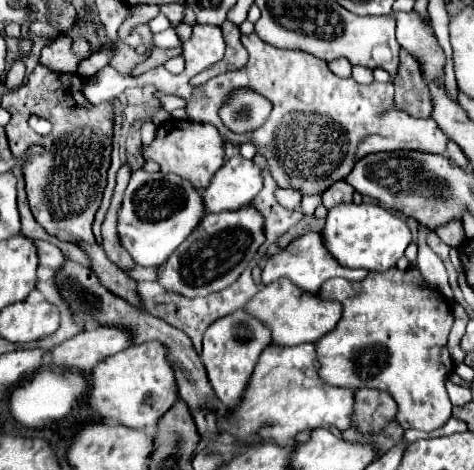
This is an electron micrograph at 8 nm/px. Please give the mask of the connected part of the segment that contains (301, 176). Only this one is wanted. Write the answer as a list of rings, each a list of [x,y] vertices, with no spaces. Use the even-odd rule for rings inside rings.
[[[195,24],[193,26],[193,36],[189,42],[183,44],[183,58],[185,58],[185,70],[179,76],[169,74],[163,66],[153,68],[149,72],[145,72],[143,76],[139,76],[139,86],[151,84],[155,86],[161,94],[173,94],[173,96],[181,96],[187,100],[187,114],[189,120],[193,122],[209,122],[213,126],[217,126],[219,134],[223,136],[225,142],[233,142],[233,144],[243,144],[243,142],[255,142],[259,154],[263,154],[267,158],[269,164],[269,172],[275,178],[275,182],[279,184],[279,188],[297,188],[303,194],[321,194],[325,192],[333,182],[343,180],[353,164],[357,162],[357,146],[371,134],[379,134],[381,136],[381,150],[369,150],[371,152],[393,152],[393,150],[417,150],[417,152],[433,152],[433,154],[443,154],[447,148],[449,138],[439,130],[439,126],[431,120],[417,120],[413,116],[409,116],[407,112],[397,112],[391,106],[393,100],[393,84],[357,84],[353,78],[337,78],[329,68],[325,60],[319,60],[307,52],[301,50],[281,50],[275,48],[267,42],[263,42],[255,32],[249,36],[243,36],[243,46],[249,52],[249,62],[245,68],[229,72],[229,74],[221,74],[217,78],[211,78],[207,84],[199,86],[199,88],[191,88],[189,80],[191,76],[195,76],[203,70],[209,68],[224,57],[225,42],[222,30],[219,26],[211,26],[211,24]],[[239,88],[249,88],[261,96],[265,96],[271,104],[273,110],[269,114],[269,118],[265,120],[265,124],[257,130],[249,130],[245,134],[233,134],[219,118],[219,108],[223,106],[227,94],[231,94],[233,90]],[[305,114],[315,114],[315,122],[301,122],[305,120]]]

